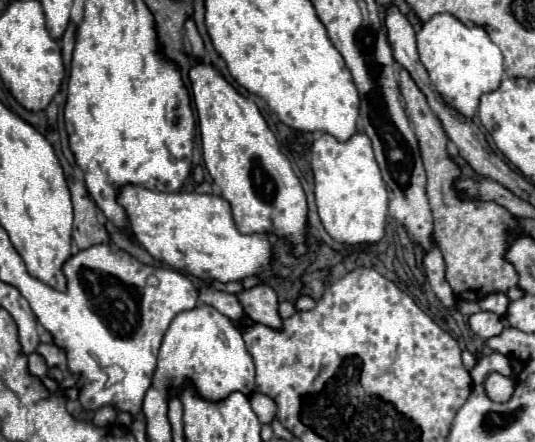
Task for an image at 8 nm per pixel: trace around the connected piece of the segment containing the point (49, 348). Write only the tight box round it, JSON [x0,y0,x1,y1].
[38,344,68,370]

